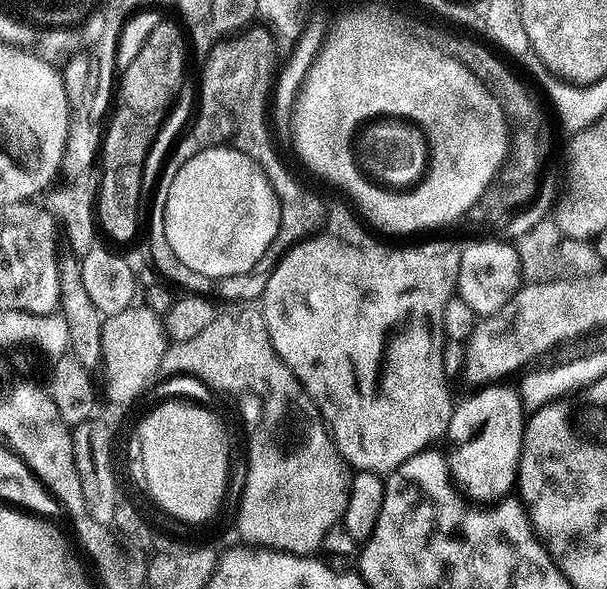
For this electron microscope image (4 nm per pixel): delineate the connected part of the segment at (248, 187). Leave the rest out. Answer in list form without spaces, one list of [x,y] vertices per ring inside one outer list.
[[[230,146],[201,150],[181,166],[164,208],[165,235],[186,266],[212,280],[258,269],[261,254],[277,238],[279,199],[262,168]]]

